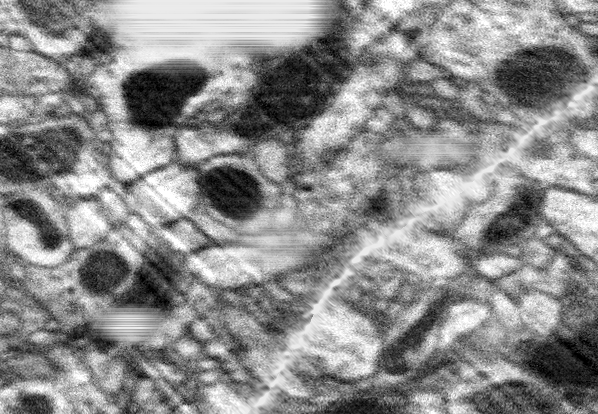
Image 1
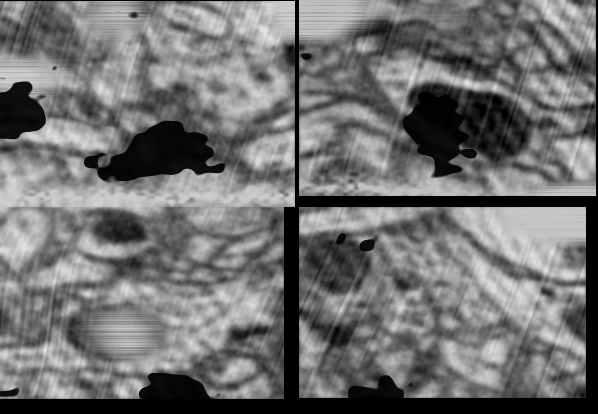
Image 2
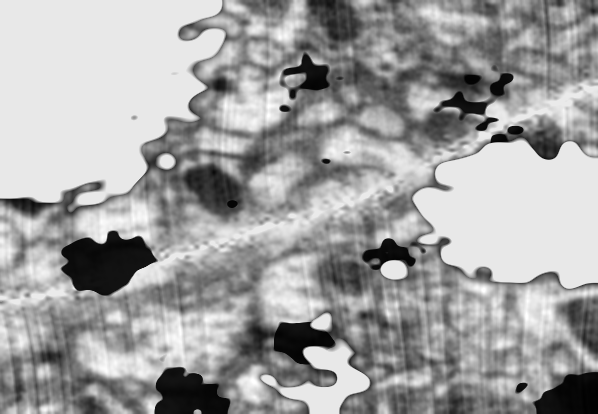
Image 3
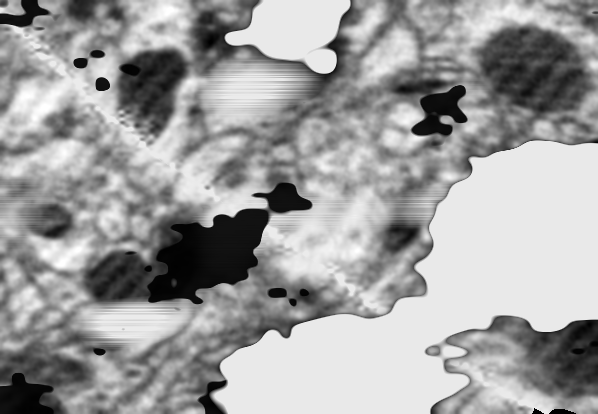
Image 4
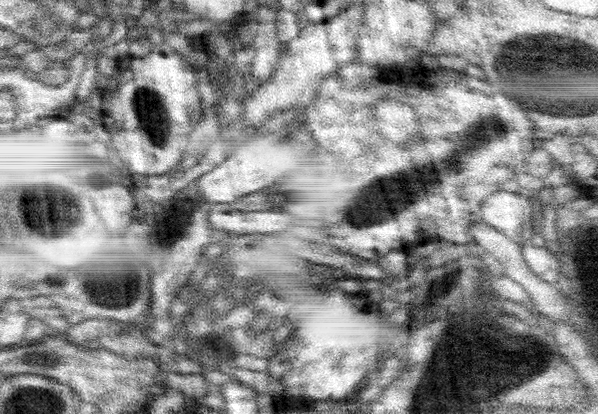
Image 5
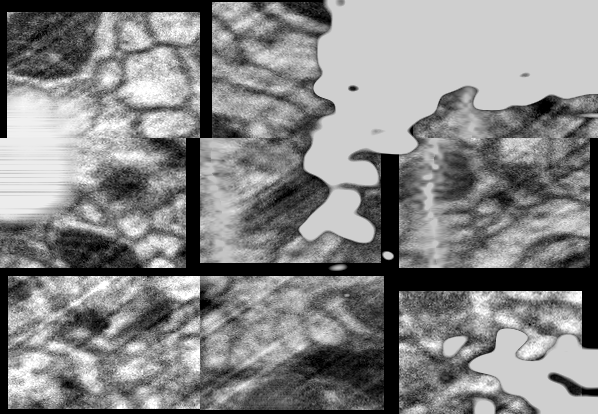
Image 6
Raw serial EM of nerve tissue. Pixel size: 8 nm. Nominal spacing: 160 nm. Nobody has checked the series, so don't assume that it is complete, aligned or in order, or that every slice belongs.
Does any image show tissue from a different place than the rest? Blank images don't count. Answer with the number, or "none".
none

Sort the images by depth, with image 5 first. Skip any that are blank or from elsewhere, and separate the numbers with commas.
5, 4, 1, 6, 3, 2

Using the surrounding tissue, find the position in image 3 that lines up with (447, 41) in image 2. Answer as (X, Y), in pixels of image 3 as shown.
(454, 57)

